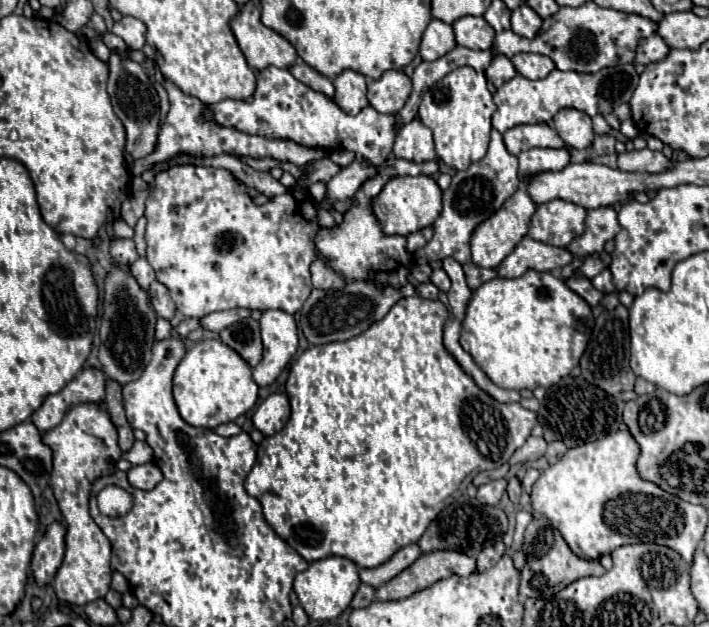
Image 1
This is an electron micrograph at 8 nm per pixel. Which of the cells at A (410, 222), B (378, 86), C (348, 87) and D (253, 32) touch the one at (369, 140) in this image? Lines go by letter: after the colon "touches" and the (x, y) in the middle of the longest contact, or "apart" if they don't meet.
A: apart
B: touches (380, 111)
C: touches (346, 111)
D: touches (274, 66)

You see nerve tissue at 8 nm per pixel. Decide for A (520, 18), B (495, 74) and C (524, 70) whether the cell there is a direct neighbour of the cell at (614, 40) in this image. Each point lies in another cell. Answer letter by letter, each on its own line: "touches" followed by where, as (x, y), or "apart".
A: touches (521, 35)
B: touches (505, 55)
C: touches (538, 53)

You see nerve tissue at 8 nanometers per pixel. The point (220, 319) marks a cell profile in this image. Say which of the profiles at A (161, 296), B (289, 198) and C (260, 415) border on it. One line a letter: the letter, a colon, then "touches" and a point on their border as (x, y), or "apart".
A: apart
B: touches (227, 309)
C: apart

